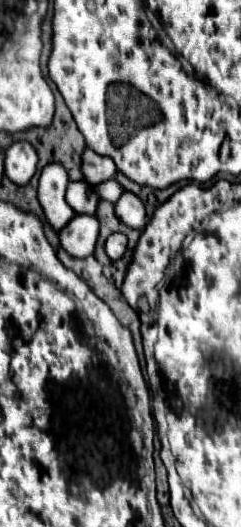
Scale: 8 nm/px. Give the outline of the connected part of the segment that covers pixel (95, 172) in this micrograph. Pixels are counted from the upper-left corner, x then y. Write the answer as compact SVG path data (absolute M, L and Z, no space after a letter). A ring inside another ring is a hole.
M85 149L83 153L83 175L85 181L91 185L99 185L103 181L109 181L117 173L117 167L111 157L101 157L99 153Z

